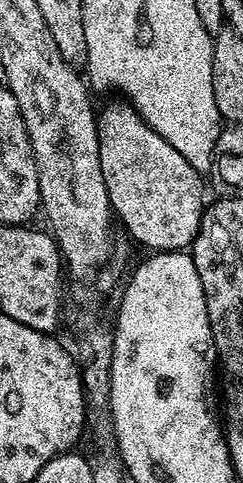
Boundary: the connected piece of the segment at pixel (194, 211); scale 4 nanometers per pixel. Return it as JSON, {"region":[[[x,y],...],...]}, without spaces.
{"region":[[[128,102],[109,104],[97,112],[97,137],[99,138],[99,166],[103,170],[103,182],[107,186],[107,198],[114,217],[129,231],[133,240],[153,252],[179,252],[188,249],[201,228],[201,214],[207,207],[205,188],[201,185],[202,173],[196,172],[151,126],[147,126],[133,105]]]}

